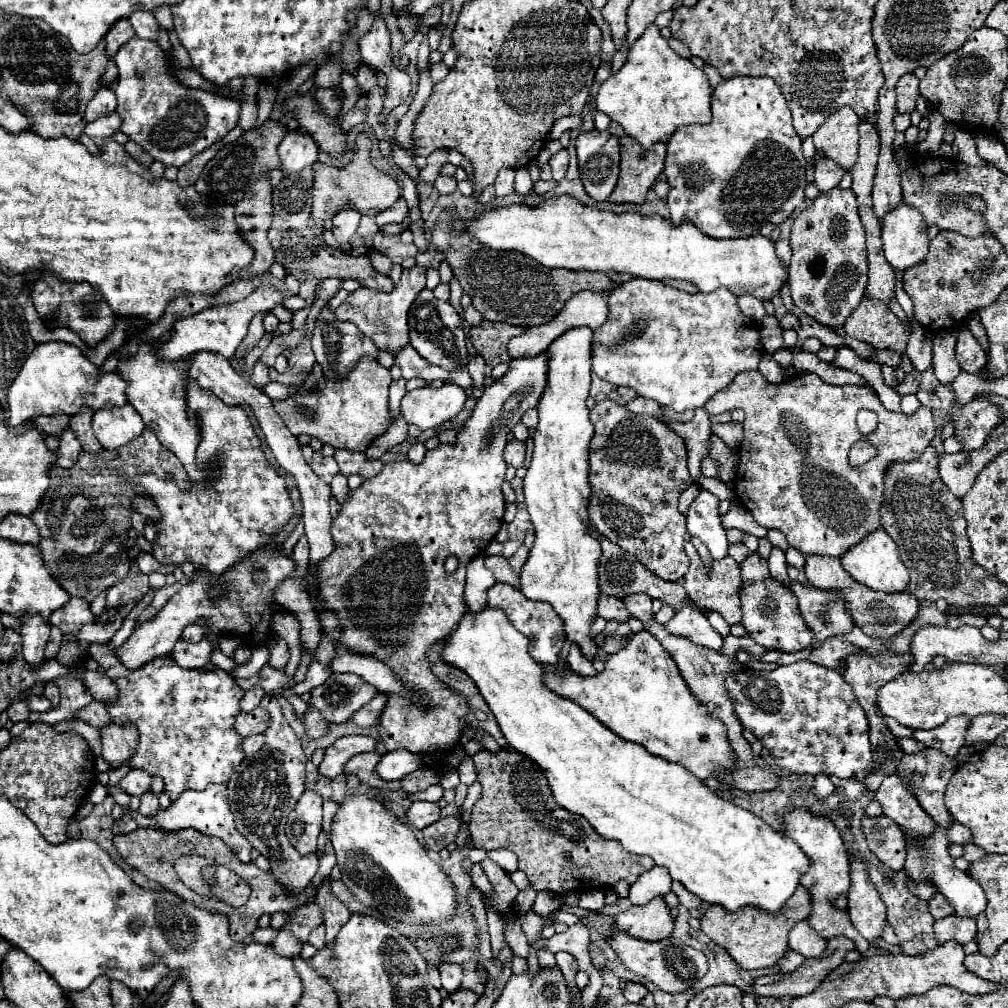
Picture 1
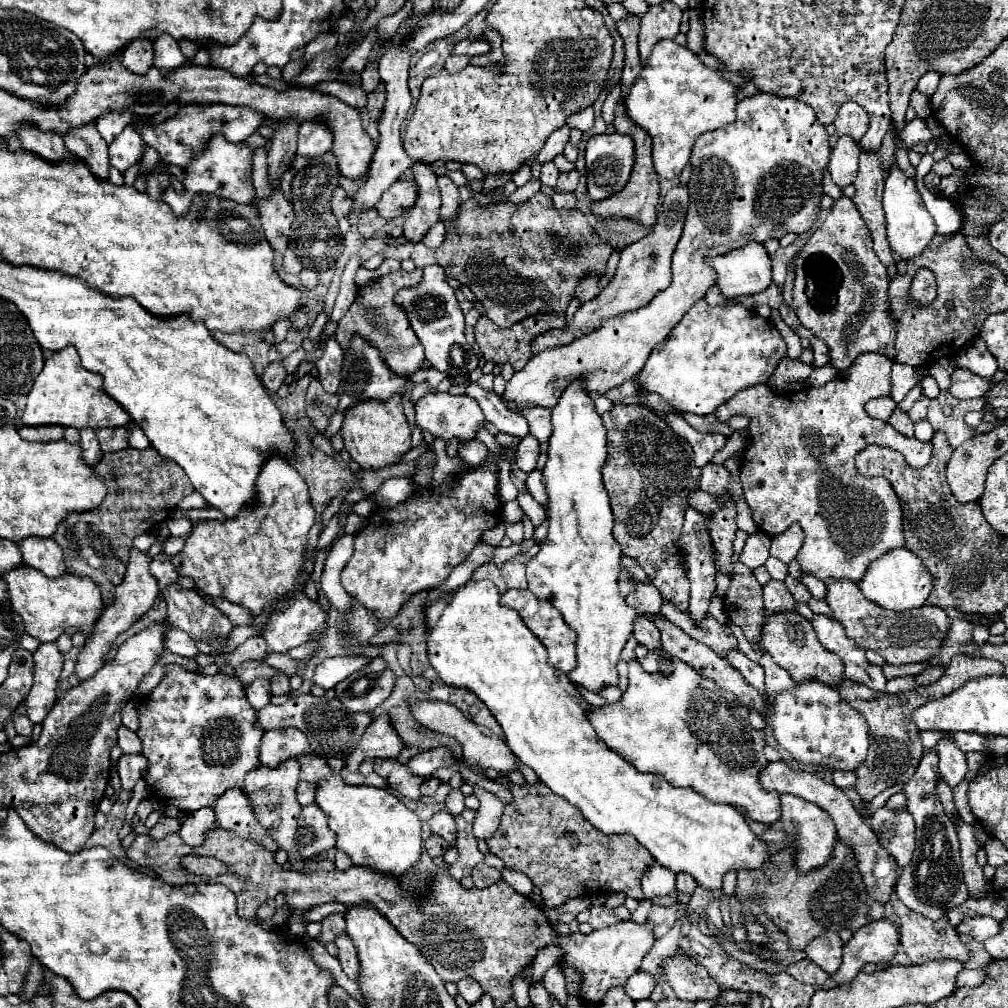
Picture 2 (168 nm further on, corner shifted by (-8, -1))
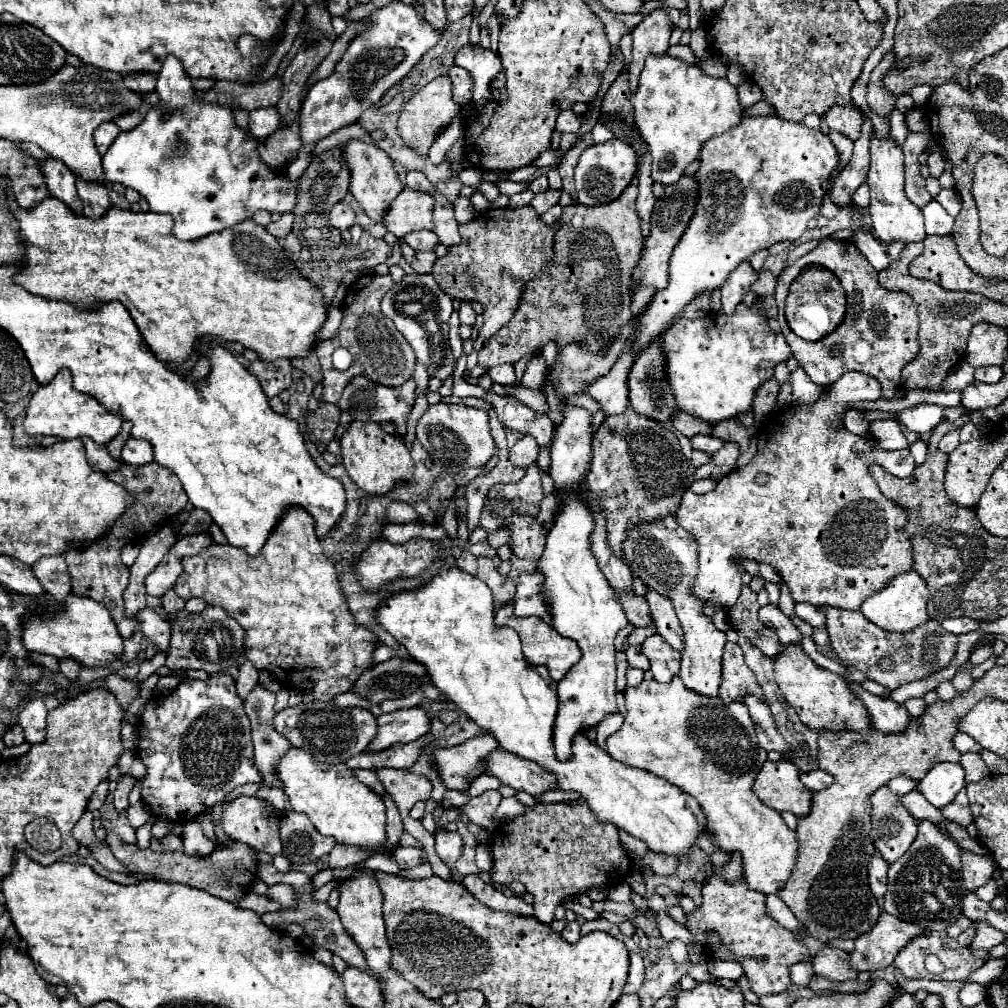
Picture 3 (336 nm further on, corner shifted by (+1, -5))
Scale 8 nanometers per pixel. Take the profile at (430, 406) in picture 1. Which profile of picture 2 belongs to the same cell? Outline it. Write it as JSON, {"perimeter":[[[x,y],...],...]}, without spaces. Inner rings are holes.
{"perimeter":[[[425,394],[415,404],[415,422],[431,432],[435,438],[441,438],[445,442],[457,440],[459,444],[467,444],[471,440],[477,440],[477,432],[485,428],[487,420],[479,408],[479,404],[471,396],[453,396],[453,394]]]}

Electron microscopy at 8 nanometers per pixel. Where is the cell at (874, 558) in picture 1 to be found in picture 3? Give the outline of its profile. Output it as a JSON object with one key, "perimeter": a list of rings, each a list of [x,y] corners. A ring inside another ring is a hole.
{"perimeter":[[[906,570],[904,574],[894,576],[888,586],[878,590],[876,594],[870,594],[862,606],[860,612],[872,620],[876,626],[888,630],[888,632],[908,632],[920,626],[920,622],[928,620],[926,614],[926,600],[928,600],[928,586],[924,578],[916,570]]]}

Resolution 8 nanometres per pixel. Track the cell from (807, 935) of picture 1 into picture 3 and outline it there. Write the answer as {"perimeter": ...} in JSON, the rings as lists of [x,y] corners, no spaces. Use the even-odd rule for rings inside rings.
{"perimeter":[[[824,946],[812,956],[812,968],[818,976],[828,978],[830,982],[846,982],[856,978],[856,970],[848,966],[848,954],[844,950]]]}

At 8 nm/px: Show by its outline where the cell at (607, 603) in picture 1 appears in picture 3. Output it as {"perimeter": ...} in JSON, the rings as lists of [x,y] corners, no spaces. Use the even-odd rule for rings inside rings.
{"perimeter":[[[660,634],[642,642],[642,654],[650,660],[654,680],[644,680],[636,688],[626,686],[624,724],[606,738],[606,752],[614,760],[648,770],[694,796],[708,818],[708,832],[716,834],[720,850],[742,852],[748,888],[776,894],[796,864],[796,838],[782,816],[764,806],[752,790],[758,766],[766,762],[766,750],[756,742],[748,708],[742,702],[724,704],[720,698],[704,698],[704,694],[688,690],[674,676],[680,670],[680,652],[672,650]]]}

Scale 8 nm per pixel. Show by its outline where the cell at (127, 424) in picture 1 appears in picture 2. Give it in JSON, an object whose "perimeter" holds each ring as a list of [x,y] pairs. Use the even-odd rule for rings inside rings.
{"perimeter":[[[131,422],[129,444],[131,444],[131,448],[137,448],[137,450],[145,450],[145,448],[149,448],[149,440],[145,438],[145,434],[141,432],[141,428],[139,428],[135,422]]]}

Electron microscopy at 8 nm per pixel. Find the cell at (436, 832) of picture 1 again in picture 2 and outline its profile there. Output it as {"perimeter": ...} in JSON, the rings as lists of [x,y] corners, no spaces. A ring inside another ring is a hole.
{"perimeter":[[[429,836],[427,838],[427,842],[425,842],[425,850],[427,850],[427,854],[431,856],[431,858],[437,858],[437,856],[441,856],[445,850],[447,850],[447,842],[445,840],[441,840],[441,836]]]}

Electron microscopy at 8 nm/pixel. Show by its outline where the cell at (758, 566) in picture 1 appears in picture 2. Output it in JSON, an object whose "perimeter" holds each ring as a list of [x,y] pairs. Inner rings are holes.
{"perimeter":[[[771,580],[767,586],[763,586],[763,598],[765,598],[765,610],[769,614],[773,612],[793,612],[795,600],[789,594],[787,586],[779,580]]]}

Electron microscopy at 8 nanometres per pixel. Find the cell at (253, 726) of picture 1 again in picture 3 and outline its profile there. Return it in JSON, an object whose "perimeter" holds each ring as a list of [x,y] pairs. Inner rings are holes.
{"perimeter":[[[310,702],[276,712],[274,728],[288,738],[292,746],[310,752],[318,762],[338,764],[364,752],[376,736],[376,718],[366,708],[338,708],[332,702]]]}

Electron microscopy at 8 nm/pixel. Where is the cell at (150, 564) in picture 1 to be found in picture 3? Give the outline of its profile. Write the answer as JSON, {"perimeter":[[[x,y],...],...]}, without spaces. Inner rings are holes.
{"perimeter":[[[166,554],[162,562],[146,576],[146,592],[150,596],[164,596],[164,592],[174,586],[180,572],[182,572],[180,558],[174,554]]]}

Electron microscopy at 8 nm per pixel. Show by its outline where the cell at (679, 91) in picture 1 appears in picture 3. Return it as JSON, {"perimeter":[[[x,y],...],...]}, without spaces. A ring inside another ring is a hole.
{"perimeter":[[[650,54],[646,58],[638,90],[630,96],[630,104],[634,108],[636,128],[640,136],[650,144],[650,176],[654,182],[664,186],[678,182],[684,168],[698,158],[700,146],[708,138],[724,134],[736,126],[744,110],[738,104],[736,88],[726,78],[706,76],[696,64],[682,62],[668,54]]]}

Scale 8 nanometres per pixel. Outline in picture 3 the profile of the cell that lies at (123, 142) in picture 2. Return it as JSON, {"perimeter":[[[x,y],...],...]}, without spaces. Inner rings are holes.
{"perimeter":[[[168,56],[158,72],[156,94],[160,96],[160,104],[156,112],[148,112],[144,122],[128,132],[120,132],[116,142],[102,156],[104,176],[108,182],[120,182],[128,188],[140,192],[152,212],[168,212],[174,216],[178,228],[174,228],[174,236],[178,240],[198,240],[206,234],[220,232],[224,228],[234,226],[260,208],[268,212],[290,212],[296,202],[296,184],[288,182],[284,176],[276,176],[272,168],[268,168],[256,150],[256,138],[244,134],[234,122],[232,110],[222,108],[218,104],[204,104],[194,100],[194,88],[184,74],[182,62],[178,58]]]}

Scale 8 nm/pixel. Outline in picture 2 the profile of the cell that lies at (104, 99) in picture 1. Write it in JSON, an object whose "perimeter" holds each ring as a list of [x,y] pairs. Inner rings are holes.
{"perimeter":[[[109,112],[109,114],[101,116],[95,126],[97,126],[99,134],[103,136],[103,140],[107,144],[111,144],[125,130],[125,126],[131,124],[131,120],[133,120],[133,114],[129,114],[129,112]]]}

